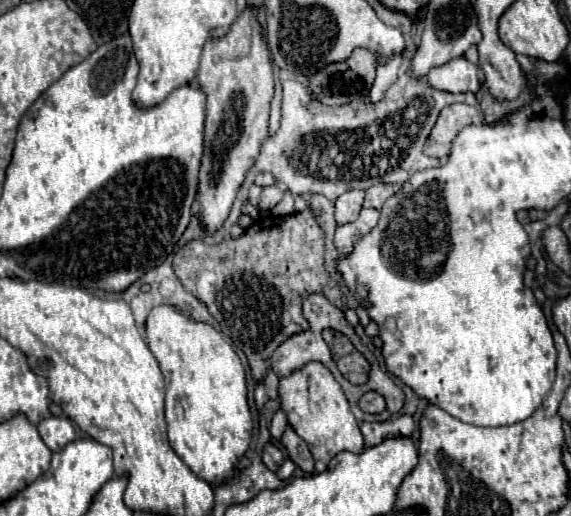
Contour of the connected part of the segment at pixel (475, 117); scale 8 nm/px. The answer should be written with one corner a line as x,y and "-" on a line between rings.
452,104
446,106
430,136
428,142
424,144
424,154
434,156
434,158
446,158
450,154
450,144
452,138
468,124
482,124
484,122
484,114
478,106
470,106
470,104

